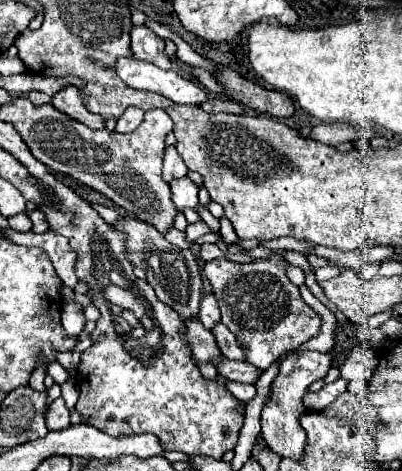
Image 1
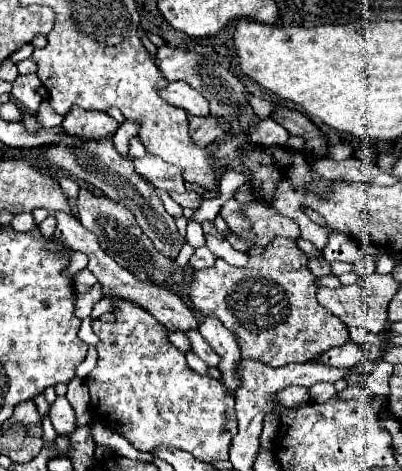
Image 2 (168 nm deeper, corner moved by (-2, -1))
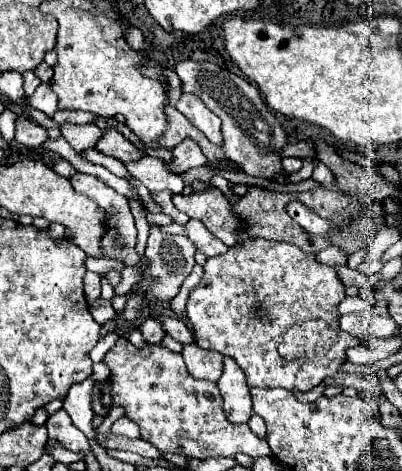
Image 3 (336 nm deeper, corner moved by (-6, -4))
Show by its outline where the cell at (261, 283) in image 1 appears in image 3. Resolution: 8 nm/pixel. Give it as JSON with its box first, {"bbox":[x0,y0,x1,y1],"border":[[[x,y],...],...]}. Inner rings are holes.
{"bbox":[186,238,360,392],"border":[[[250,238],[244,240],[232,248],[228,248],[226,254],[208,258],[204,264],[204,276],[200,284],[190,292],[188,296],[188,308],[186,314],[192,322],[194,340],[200,348],[218,350],[224,356],[234,358],[234,362],[242,368],[246,374],[248,386],[256,388],[284,388],[290,392],[308,392],[314,386],[318,386],[322,380],[334,376],[338,368],[346,362],[346,350],[360,344],[358,336],[352,336],[344,330],[340,330],[338,324],[338,304],[346,298],[344,286],[336,274],[334,268],[320,264],[312,254],[304,254],[298,246],[290,246],[286,242],[274,242],[264,238]],[[310,320],[322,320],[326,322],[326,332],[330,334],[326,338],[326,346],[316,350],[314,358],[300,358],[300,360],[284,360],[278,354],[278,344],[282,342],[282,336],[292,328],[294,324],[304,324]]]}

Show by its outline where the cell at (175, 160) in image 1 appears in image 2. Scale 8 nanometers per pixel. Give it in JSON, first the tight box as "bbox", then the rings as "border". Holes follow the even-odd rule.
{"bbox":[134,155,186,191],"border":[[[156,155],[134,159],[134,163],[136,163],[136,171],[140,171],[140,175],[144,175],[144,179],[148,179],[154,187],[166,191],[186,191],[180,167],[164,163],[164,159]]]}

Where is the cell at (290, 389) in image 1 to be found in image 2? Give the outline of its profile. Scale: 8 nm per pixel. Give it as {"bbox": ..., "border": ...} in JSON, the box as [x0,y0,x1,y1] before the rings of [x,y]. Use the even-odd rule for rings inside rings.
{"bbox":[310,343,366,369],"border":[[[346,343],[340,347],[332,347],[328,351],[324,351],[322,355],[316,355],[314,359],[310,359],[312,363],[320,363],[326,367],[340,367],[340,369],[348,369],[356,363],[360,363],[366,357],[366,351],[360,349],[358,345]]]}

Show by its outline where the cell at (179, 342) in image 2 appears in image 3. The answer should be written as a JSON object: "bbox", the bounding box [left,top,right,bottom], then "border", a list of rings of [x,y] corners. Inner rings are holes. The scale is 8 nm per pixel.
{"bbox":[138,318,164,344],"border":[[[154,318],[142,320],[138,330],[142,332],[144,340],[146,340],[146,342],[150,342],[150,344],[158,344],[158,342],[164,338],[164,332],[162,332],[162,330],[160,330],[160,326],[154,322]]]}

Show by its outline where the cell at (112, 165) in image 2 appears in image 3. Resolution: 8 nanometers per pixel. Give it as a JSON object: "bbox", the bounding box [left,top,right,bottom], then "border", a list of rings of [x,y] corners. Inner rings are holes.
{"bbox":[144,226,196,302],"border":[[[150,226],[146,258],[150,260],[148,272],[150,272],[152,284],[150,284],[150,288],[146,290],[144,296],[148,300],[154,300],[154,302],[170,302],[178,294],[184,278],[192,272],[192,268],[196,264],[194,254],[196,254],[196,246],[188,238],[184,238],[184,236],[168,236],[168,234],[160,232],[158,226]]]}

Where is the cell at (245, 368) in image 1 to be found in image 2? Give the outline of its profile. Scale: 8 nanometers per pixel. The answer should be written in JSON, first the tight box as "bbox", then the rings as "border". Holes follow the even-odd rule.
{"bbox":[186,331,220,367],"border":[[[188,331],[186,335],[188,335],[188,339],[190,339],[192,351],[194,351],[202,361],[206,361],[210,367],[218,367],[220,355],[214,353],[214,349],[204,341],[204,337],[202,337],[198,331]]]}

